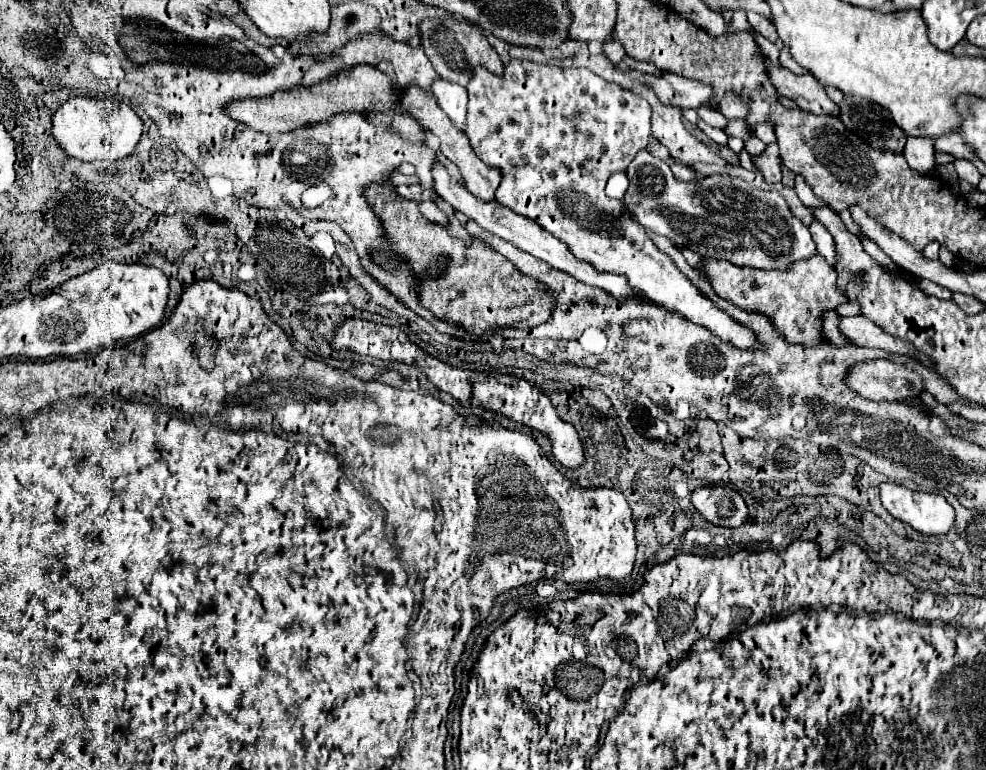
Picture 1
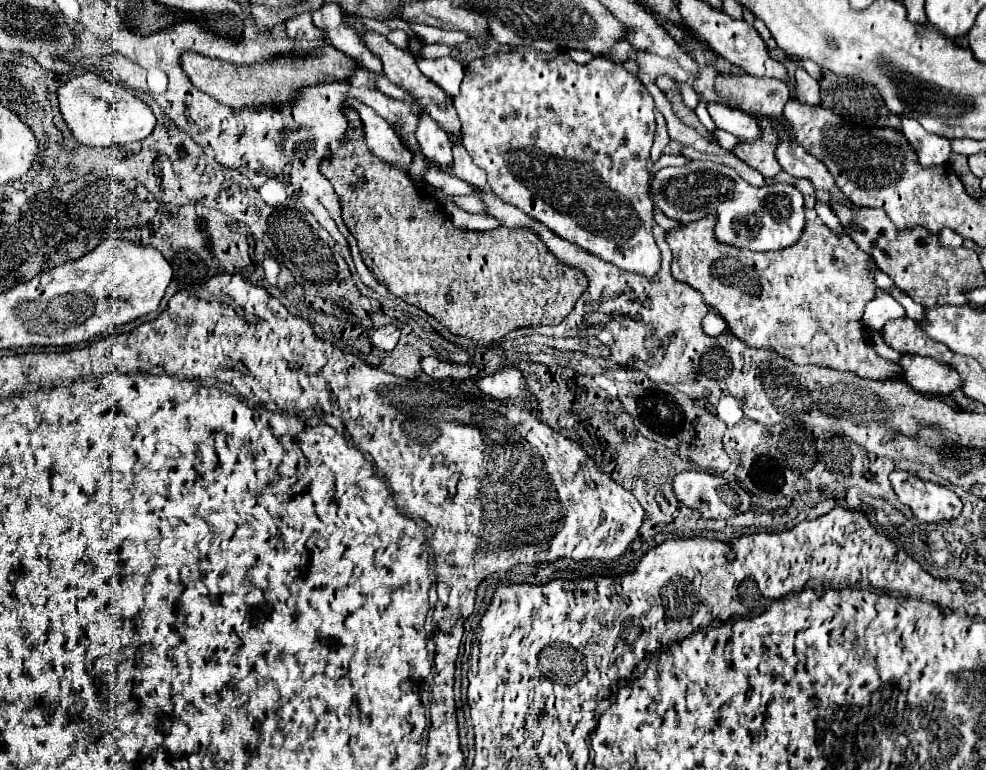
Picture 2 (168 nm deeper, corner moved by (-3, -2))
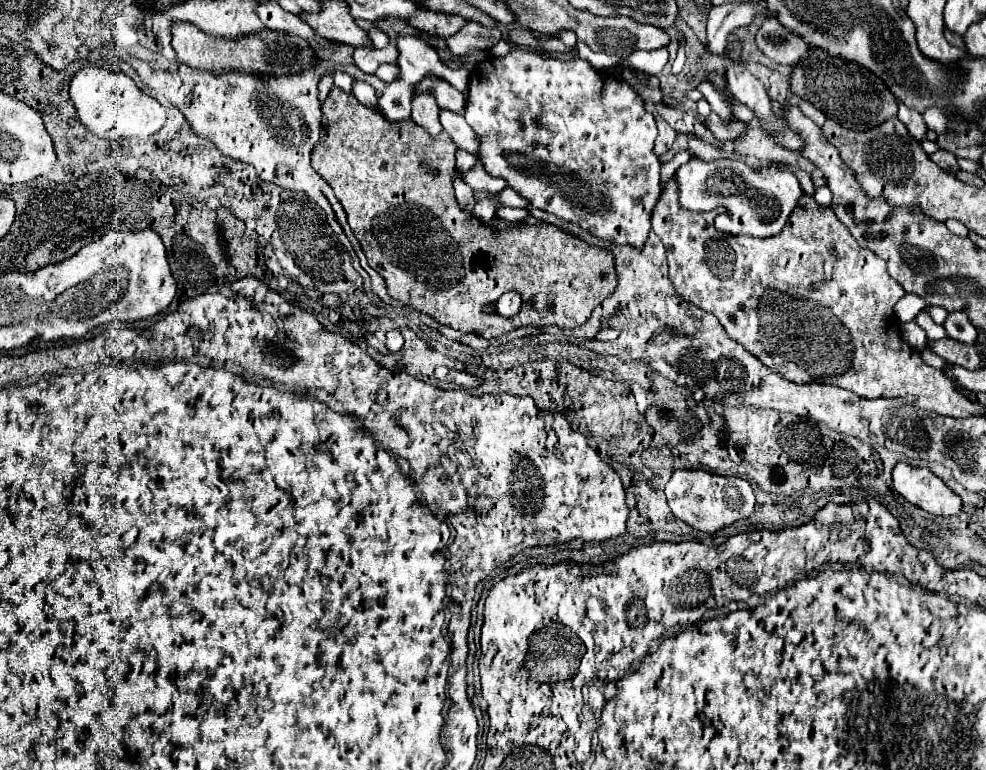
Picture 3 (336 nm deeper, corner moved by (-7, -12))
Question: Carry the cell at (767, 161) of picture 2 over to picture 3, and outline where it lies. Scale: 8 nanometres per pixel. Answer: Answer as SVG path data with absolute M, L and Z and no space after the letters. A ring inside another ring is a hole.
M710 113L708 119L704 121L704 125L720 139L720 141L728 141L728 139L736 139L738 135L742 135L744 127L748 127L747 123L742 123L738 119L730 119L730 121L724 121L718 117L718 113Z

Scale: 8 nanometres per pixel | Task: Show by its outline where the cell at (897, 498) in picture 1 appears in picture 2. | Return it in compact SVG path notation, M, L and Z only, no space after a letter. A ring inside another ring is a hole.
M892 471L888 479L900 503L904 503L922 523L952 521L962 513L962 501L946 487L920 481L906 471Z

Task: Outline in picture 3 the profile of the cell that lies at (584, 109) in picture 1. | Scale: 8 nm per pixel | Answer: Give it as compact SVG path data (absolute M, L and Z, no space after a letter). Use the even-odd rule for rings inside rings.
M512 51L504 57L490 57L482 63L478 63L472 71L470 71L470 83L468 83L468 99L466 99L466 121L470 123L470 127L474 127L474 131L478 131L482 147L480 147L480 161L486 167L486 171L492 177L502 177L508 181L508 185L520 193L522 197L530 199L534 209L542 209L548 211L560 219L578 223L584 231L594 233L596 237L602 239L610 239L616 243L630 243L634 247L642 247L642 243L648 237L650 231L650 211L654 209L654 203L658 201L660 195L660 166L661 162L654 153L654 141L656 139L656 123L654 123L654 115L650 111L644 109L644 101L642 97L632 91L624 81L614 79L614 75L606 75L604 77L584 59L570 59L570 61L558 61L554 57L536 53L536 51Z

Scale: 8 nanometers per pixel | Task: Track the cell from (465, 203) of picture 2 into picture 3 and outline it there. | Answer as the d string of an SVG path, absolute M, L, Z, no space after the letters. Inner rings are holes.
M502 207L496 212L496 216L502 220L517 222L530 215L527 208Z

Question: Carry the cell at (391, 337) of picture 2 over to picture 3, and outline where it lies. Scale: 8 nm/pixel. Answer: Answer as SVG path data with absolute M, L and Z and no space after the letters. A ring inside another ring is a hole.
M388 331L388 337L386 337L386 347L390 349L390 351L400 351L402 349L402 345L404 345L404 337L402 337L402 333L400 331Z

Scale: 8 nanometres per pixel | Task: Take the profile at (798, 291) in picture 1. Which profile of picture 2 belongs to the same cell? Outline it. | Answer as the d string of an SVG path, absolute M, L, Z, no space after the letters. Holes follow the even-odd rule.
M818 217L806 221L802 241L780 253L744 253L744 249L728 249L714 241L710 221L696 221L694 225L680 225L676 231L666 233L672 249L672 273L678 281L692 285L704 293L704 301L714 307L732 333L746 341L750 347L764 347L780 353L794 363L814 363L838 371L850 371L858 377L886 379L898 377L900 367L880 359L868 345L864 345L864 327L860 317L870 299L874 299L874 277L866 269L866 255L850 237L836 237Z

